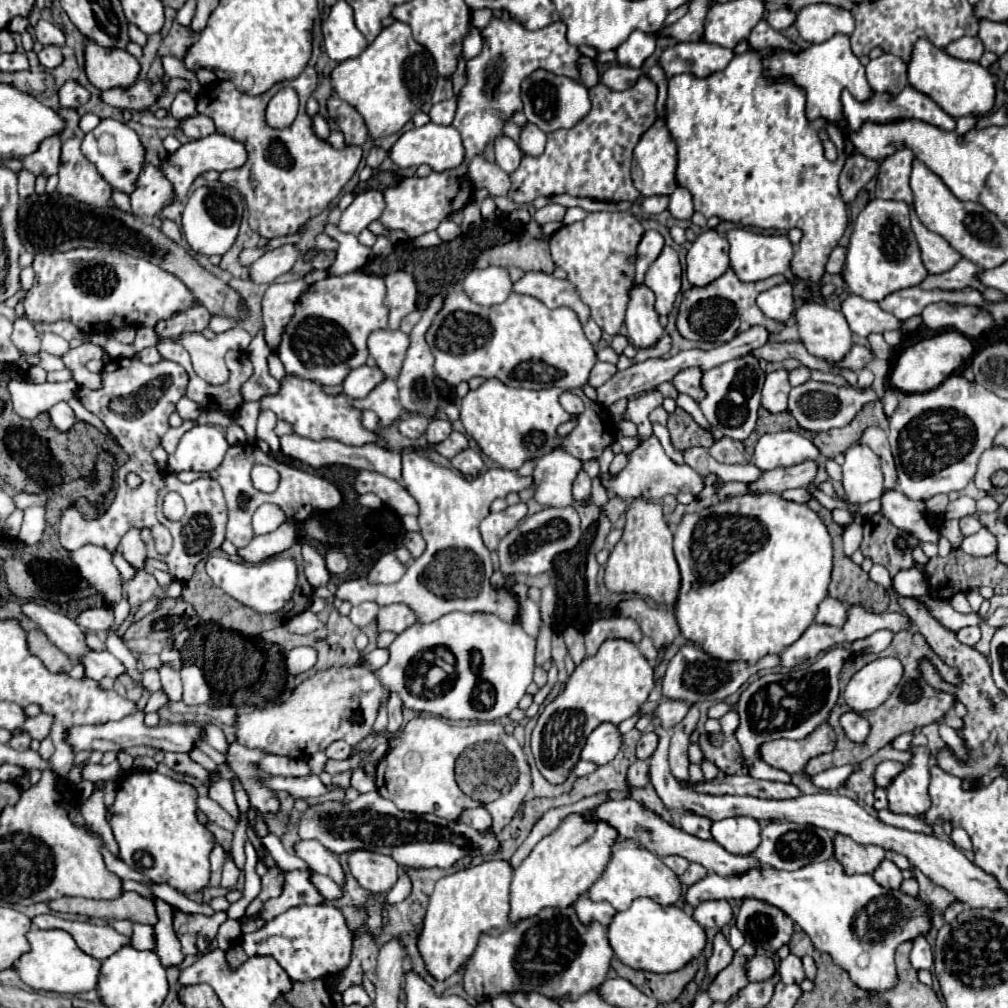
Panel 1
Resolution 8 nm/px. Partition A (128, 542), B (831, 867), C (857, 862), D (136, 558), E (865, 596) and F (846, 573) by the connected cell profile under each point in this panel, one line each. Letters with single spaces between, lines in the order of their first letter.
A D
B
C
E F

